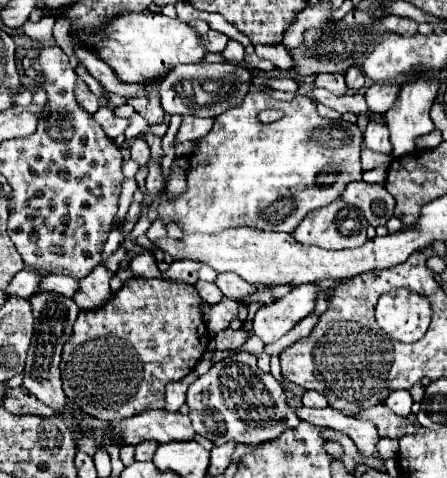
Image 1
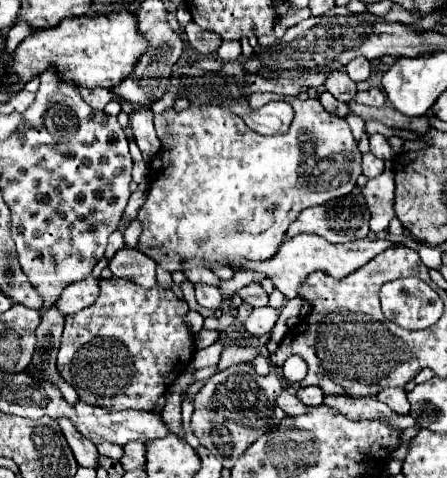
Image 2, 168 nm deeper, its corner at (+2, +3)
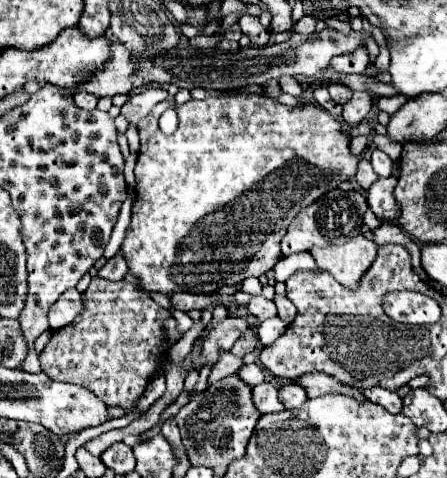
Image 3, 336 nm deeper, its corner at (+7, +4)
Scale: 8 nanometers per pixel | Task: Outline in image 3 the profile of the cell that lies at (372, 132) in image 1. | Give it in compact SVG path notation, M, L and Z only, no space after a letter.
M378 147L372 149L372 159L370 159L370 163L372 163L374 171L376 171L380 177L392 175L392 161L390 161L390 157L388 157L384 151L380 151Z

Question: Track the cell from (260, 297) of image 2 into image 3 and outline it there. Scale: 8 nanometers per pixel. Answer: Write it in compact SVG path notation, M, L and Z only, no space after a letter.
M254 295L248 303L248 311L252 315L256 315L260 321L264 319L270 319L270 317L276 317L276 305L272 301L268 301L266 297L262 295Z

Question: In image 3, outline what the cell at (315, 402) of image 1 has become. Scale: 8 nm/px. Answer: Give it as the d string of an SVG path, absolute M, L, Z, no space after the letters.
M288 383L288 385L280 387L280 401L284 403L286 409L296 409L296 407L300 407L306 399L308 399L308 397L306 397L306 391L304 391L300 385L296 385L296 383Z

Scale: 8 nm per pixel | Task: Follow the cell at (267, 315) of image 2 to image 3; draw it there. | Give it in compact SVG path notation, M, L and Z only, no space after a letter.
M228 315L222 323L214 325L204 341L202 347L202 363L218 361L220 351L230 351L234 341L244 335L250 329L250 319L248 317L238 317L238 315Z

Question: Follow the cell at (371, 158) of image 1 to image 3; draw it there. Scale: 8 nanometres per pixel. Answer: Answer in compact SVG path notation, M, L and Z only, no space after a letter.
M362 159L360 161L360 165L358 165L358 173L356 173L356 183L366 191L374 181L378 179L378 175L372 171L372 165L370 165L370 161L366 161L366 159Z

